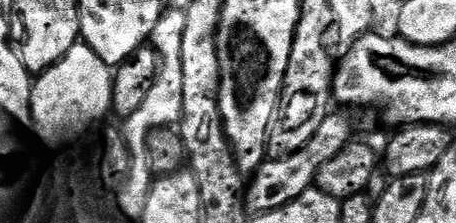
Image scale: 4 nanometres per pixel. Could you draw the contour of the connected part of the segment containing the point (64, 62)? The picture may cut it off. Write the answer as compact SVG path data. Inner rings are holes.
M78 43L67 51L59 63L55 63L32 82L31 111L35 137L49 153L65 153L73 149L113 108L114 70L91 47Z

